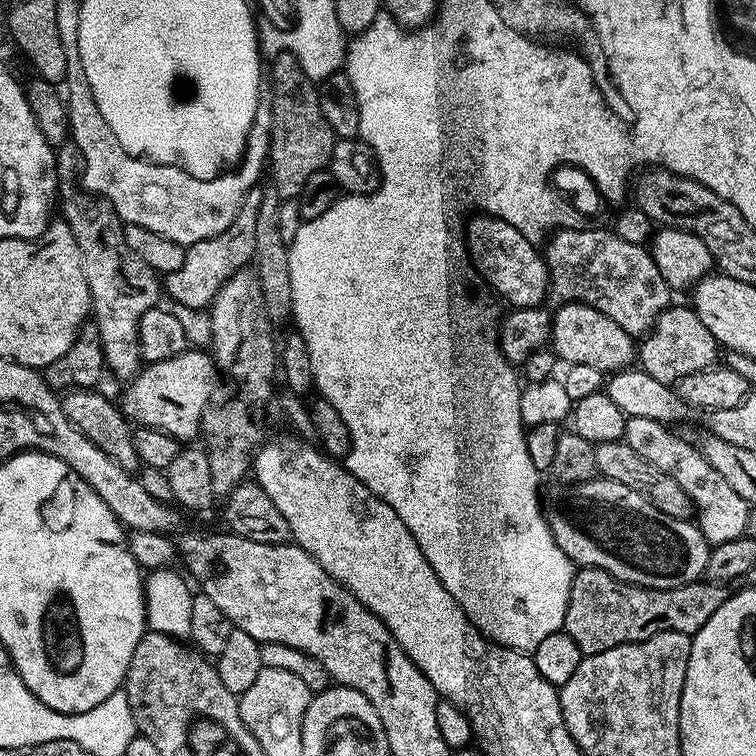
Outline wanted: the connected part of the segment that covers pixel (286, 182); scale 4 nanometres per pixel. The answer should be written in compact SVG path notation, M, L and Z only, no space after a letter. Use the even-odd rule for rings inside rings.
M280 50L272 64L272 142L270 145L270 182L276 185L282 201L299 197L315 172L325 171L337 137L326 122L317 85L307 77L298 58Z

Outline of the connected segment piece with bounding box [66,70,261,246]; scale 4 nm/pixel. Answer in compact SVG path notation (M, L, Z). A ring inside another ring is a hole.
M77 70L66 78L67 88L70 136L84 159L83 183L109 200L125 224L154 230L154 234L185 246L214 238L232 225L246 194L258 184L257 180L240 180L240 172L244 172L244 164L248 164L248 148L252 148L252 130L260 113L260 103L253 109L236 156L224 161L216 172L200 176L178 160L158 160L128 149L100 108L99 97L84 71Z

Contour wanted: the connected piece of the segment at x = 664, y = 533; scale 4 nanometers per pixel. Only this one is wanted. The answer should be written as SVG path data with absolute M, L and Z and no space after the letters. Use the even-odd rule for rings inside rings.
M595 478L577 484L565 483L560 489L547 489L546 515L560 549L580 568L600 568L627 584L643 588L677 588L695 584L707 573L710 545L691 519L670 518L658 510L638 490L622 486L622 482Z

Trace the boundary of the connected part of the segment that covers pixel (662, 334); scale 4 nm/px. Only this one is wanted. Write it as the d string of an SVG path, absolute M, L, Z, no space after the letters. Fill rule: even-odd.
M691 306L676 307L668 307L656 319L652 331L638 344L639 367L658 382L671 386L679 385L680 380L690 374L698 374L698 370L713 367L722 356L721 345L716 343L714 334L702 326L702 318L698 318L696 309Z

